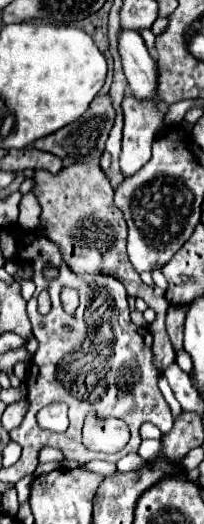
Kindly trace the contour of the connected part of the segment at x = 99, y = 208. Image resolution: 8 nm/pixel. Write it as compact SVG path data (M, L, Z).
M79 163L79 165L69 165L63 169L63 173L43 173L35 171L33 175L35 187L33 193L41 205L41 223L39 231L53 243L57 243L59 253L67 267L75 275L97 275L97 273L107 273L115 279L119 279L127 295L131 297L141 297L151 309L155 309L157 317L148 327L153 335L153 363L159 373L165 371L169 363L175 359L173 345L169 341L166 331L165 319L167 314L167 301L153 295L153 289L147 287L135 267L131 265L127 257L127 225L123 221L123 215L119 209L113 205L113 189L109 185L107 175L101 171L99 163Z

